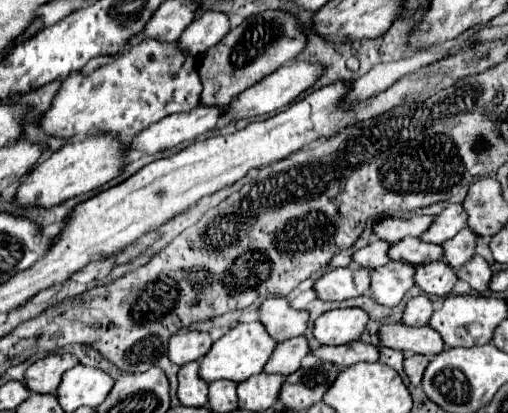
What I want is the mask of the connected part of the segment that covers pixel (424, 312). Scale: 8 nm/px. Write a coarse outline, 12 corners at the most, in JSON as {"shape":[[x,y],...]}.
{"shape":[[420,294],[408,302],[402,322],[426,326],[434,304]]}

